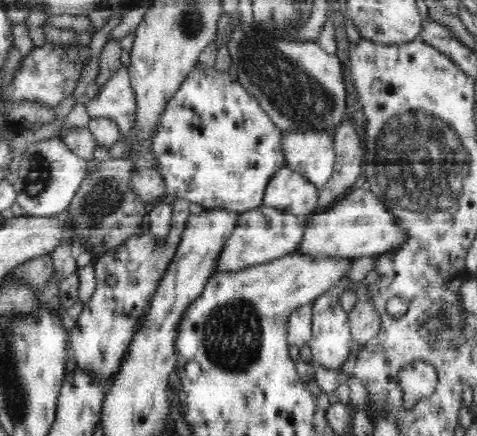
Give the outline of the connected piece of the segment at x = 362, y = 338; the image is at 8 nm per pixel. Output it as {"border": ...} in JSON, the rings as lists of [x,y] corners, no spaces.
{"border":[[[372,298],[359,299],[348,313],[352,341],[365,345],[381,328],[381,317]]]}

